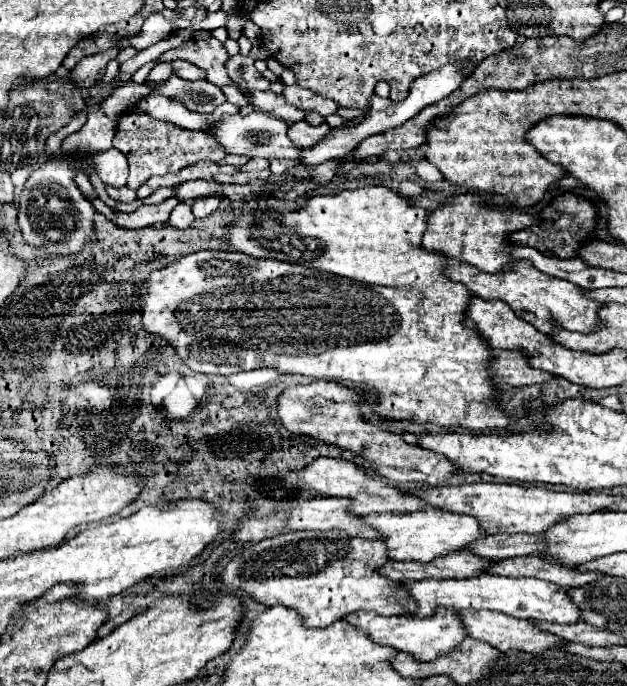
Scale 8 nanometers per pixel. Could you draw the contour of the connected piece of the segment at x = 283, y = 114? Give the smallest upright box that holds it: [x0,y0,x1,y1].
[246,90,306,124]

